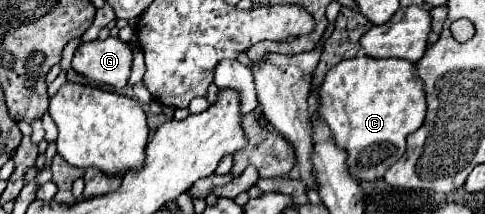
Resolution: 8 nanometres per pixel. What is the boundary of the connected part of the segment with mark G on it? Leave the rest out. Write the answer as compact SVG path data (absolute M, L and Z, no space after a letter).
M108 37L106 41L82 43L72 59L72 69L86 79L114 89L122 89L128 83L132 65L130 47L118 37Z

